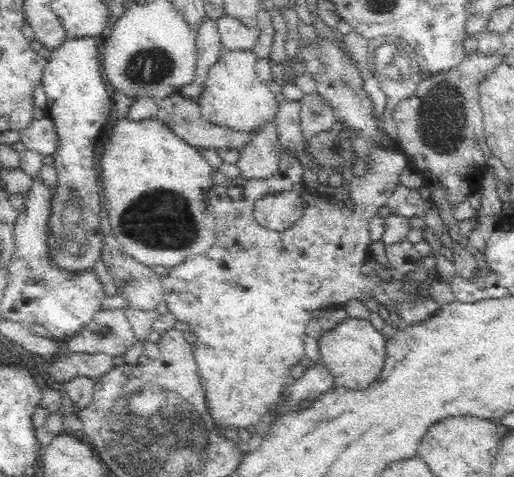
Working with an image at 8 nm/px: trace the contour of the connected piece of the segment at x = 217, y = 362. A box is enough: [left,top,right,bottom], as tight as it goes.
[160,100,409,429]

